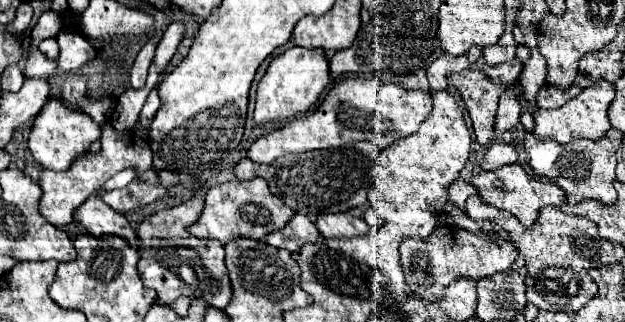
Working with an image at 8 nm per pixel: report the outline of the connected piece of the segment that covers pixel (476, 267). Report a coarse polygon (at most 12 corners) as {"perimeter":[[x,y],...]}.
{"perimeter":[[438,226],[406,238],[408,290],[440,300],[458,276],[478,280],[512,266],[504,238]]}

